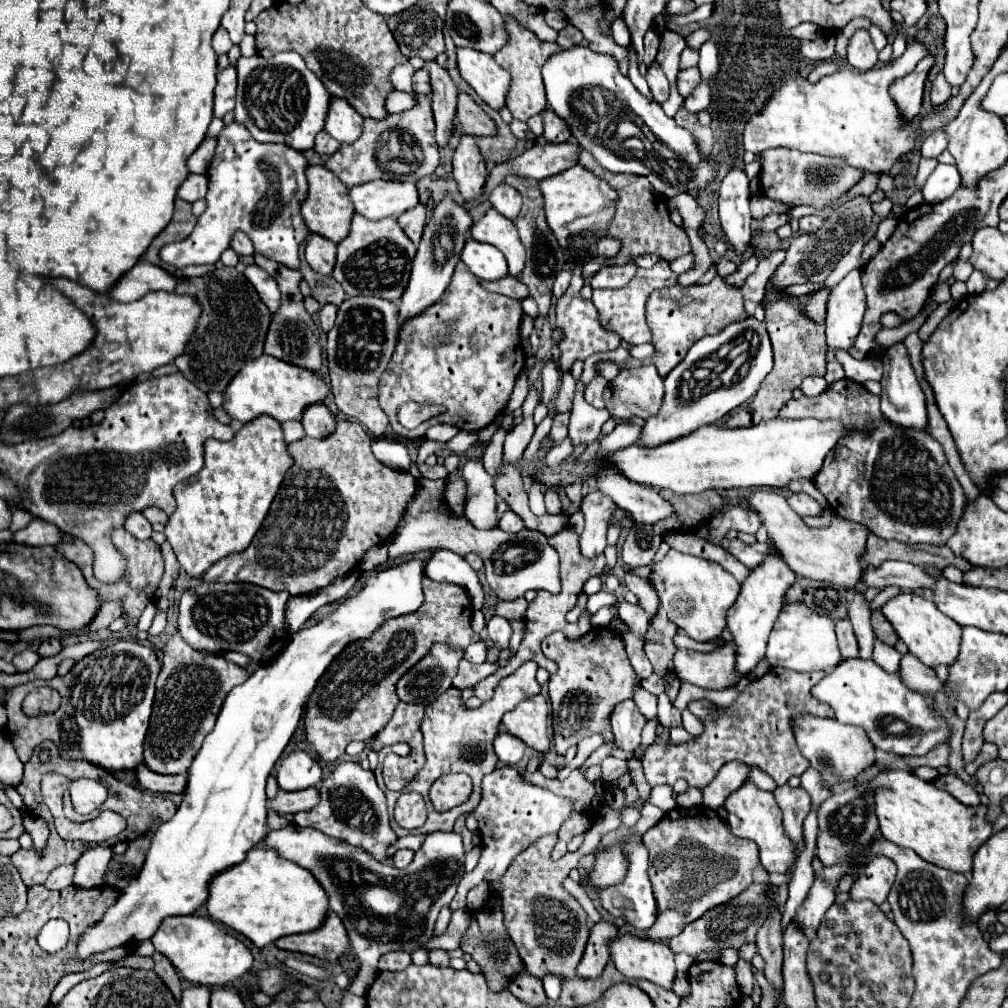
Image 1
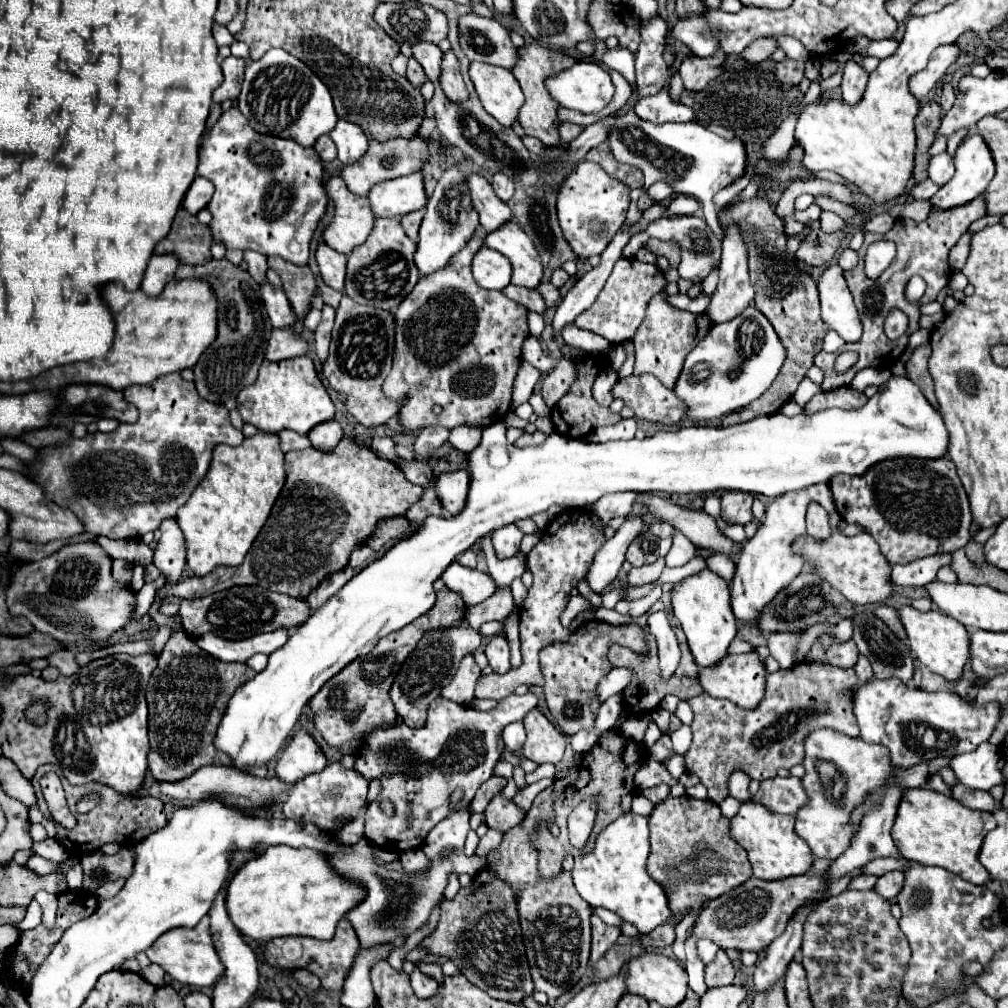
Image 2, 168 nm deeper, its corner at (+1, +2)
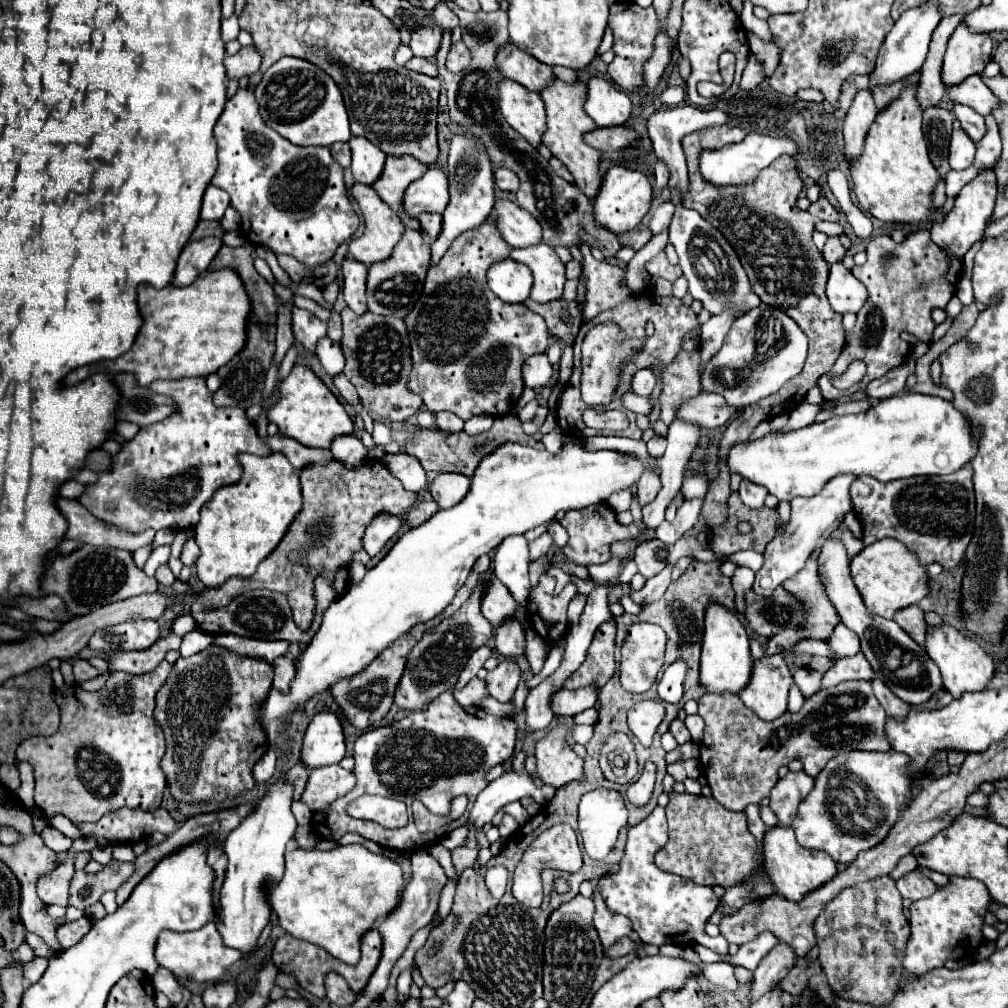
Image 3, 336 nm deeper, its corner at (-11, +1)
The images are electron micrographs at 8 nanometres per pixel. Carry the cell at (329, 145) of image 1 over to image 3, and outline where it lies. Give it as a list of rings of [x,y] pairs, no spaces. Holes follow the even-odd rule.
[[[336,142],[336,144],[330,146],[330,150],[332,150],[334,160],[336,160],[342,168],[348,168],[348,166],[350,166],[350,148],[348,148],[348,144]]]

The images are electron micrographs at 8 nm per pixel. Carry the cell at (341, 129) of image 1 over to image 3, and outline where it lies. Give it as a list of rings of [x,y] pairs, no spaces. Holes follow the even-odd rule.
[[[352,136],[348,140],[348,144],[352,150],[352,166],[350,168],[354,174],[354,180],[370,186],[372,182],[378,180],[386,154],[382,154],[382,150],[364,136]]]

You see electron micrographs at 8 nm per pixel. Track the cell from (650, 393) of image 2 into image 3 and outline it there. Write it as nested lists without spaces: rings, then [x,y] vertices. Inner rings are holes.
[[[700,392],[698,396],[682,402],[682,406],[676,408],[676,418],[704,428],[718,428],[726,424],[734,416],[734,412],[736,410],[730,410],[720,394]]]

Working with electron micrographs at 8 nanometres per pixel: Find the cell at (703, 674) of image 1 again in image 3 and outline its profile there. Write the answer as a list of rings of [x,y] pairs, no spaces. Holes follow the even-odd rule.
[[[762,656],[752,664],[752,676],[738,698],[762,720],[774,720],[788,706],[792,672],[782,656]]]

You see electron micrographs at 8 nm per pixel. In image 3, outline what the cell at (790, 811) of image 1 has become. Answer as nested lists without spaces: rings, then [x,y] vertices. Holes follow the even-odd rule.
[[[788,772],[770,792],[770,808],[782,826],[790,826],[798,814],[798,804],[814,788],[814,778],[806,772]]]

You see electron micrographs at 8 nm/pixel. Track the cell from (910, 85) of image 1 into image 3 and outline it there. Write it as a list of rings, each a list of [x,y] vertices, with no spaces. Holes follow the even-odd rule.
[[[958,26],[948,40],[942,64],[944,86],[956,86],[972,74],[982,74],[984,66],[992,60],[992,40],[988,34],[970,34],[966,26]]]

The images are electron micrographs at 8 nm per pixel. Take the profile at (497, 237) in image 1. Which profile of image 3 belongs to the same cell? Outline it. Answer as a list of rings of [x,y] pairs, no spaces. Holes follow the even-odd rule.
[[[544,242],[528,248],[512,248],[510,258],[526,264],[534,274],[534,284],[530,298],[536,302],[550,302],[562,298],[562,288],[566,282],[564,264],[554,252],[554,248]]]

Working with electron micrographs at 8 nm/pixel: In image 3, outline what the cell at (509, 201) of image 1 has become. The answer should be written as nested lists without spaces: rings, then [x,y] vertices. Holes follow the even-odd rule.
[[[496,168],[494,170],[494,182],[504,192],[516,192],[520,188],[518,176],[512,170],[506,170],[506,168]]]

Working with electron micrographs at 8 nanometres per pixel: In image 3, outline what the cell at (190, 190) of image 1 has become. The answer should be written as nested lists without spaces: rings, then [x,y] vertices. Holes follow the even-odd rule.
[[[208,186],[204,192],[204,200],[202,200],[202,210],[200,210],[200,218],[202,220],[220,220],[224,216],[224,210],[228,208],[228,194],[222,192],[216,186]]]

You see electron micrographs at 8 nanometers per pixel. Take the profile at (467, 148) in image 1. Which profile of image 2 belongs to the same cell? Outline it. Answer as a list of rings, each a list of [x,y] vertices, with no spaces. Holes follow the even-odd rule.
[[[472,173],[468,177],[468,187],[470,187],[472,203],[480,215],[480,225],[486,229],[486,233],[500,229],[502,225],[506,225],[514,219],[510,207],[498,199],[492,185],[482,175]]]

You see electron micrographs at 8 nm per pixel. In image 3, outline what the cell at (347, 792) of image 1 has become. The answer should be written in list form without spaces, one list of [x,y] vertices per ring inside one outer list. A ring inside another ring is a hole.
[[[340,764],[314,768],[306,782],[302,802],[312,812],[324,812],[336,798],[346,796],[356,786],[356,776]]]

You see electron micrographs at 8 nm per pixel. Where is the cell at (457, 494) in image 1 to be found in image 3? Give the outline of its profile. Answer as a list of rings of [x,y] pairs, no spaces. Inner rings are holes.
[[[428,500],[428,502],[420,502],[416,504],[406,516],[404,516],[404,524],[414,528],[418,524],[424,524],[426,520],[430,520],[434,514],[438,512],[438,504],[434,500]]]

